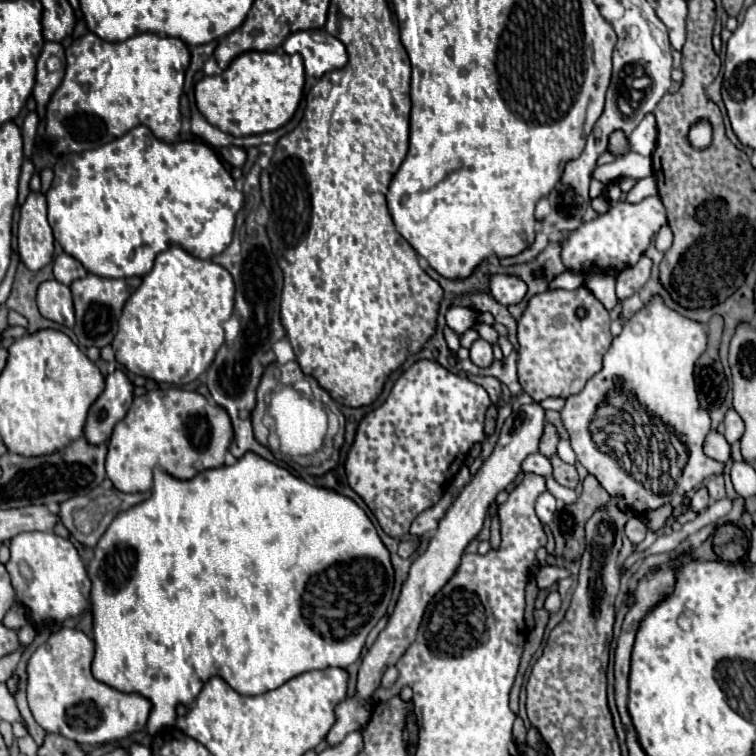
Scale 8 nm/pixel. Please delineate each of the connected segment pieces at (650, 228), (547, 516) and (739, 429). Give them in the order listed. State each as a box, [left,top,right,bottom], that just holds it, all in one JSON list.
[[562,195,666,273],[536,491,556,525],[724,409,744,445]]

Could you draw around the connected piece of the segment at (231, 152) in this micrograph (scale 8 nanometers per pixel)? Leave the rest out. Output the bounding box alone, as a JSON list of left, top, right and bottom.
[220,145,246,167]

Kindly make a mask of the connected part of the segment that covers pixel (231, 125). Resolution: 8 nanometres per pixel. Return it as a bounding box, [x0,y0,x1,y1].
[196,51,304,137]

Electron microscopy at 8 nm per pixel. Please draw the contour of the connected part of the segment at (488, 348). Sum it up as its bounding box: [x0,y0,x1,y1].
[470,339,494,367]

